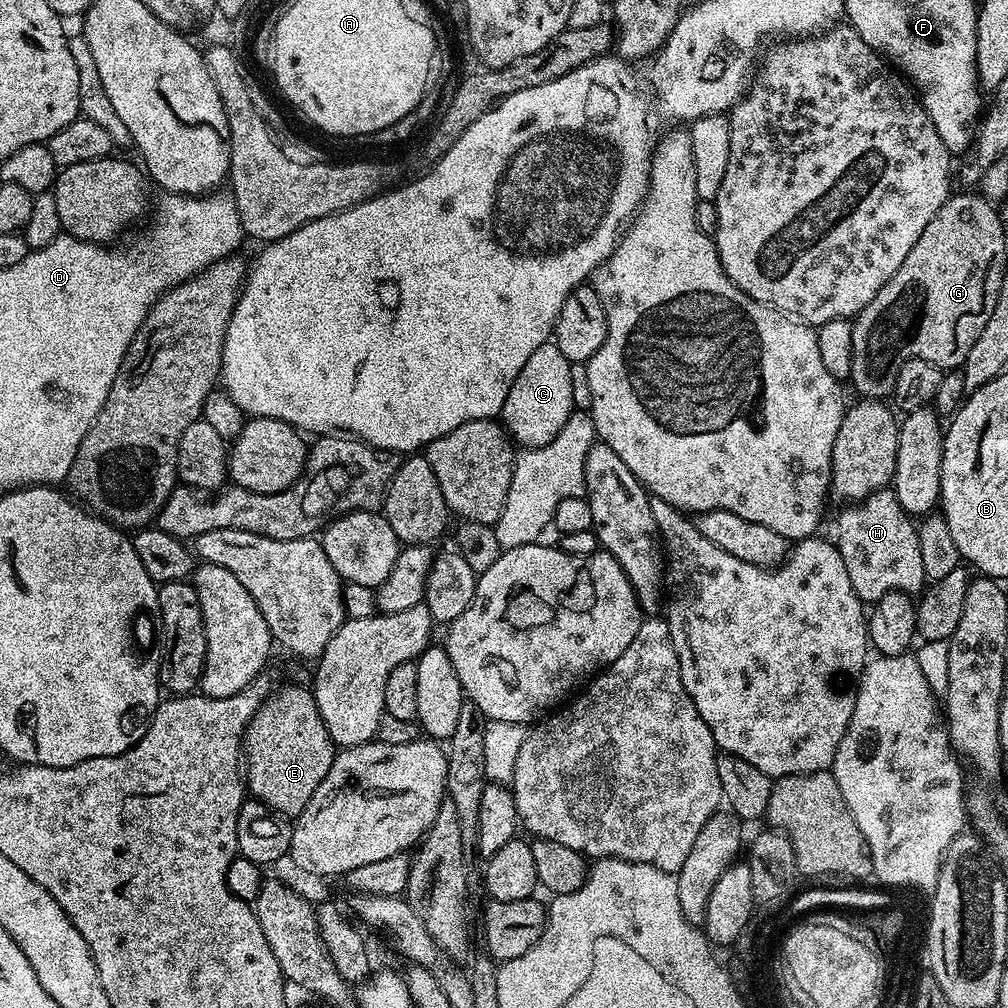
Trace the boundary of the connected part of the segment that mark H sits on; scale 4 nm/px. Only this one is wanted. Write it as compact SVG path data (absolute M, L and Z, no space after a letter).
M891 487L871 492L865 500L844 506L836 520L834 543L846 562L850 586L865 602L881 600L891 592L916 594L925 587L922 549L918 547L918 524L898 502Z

